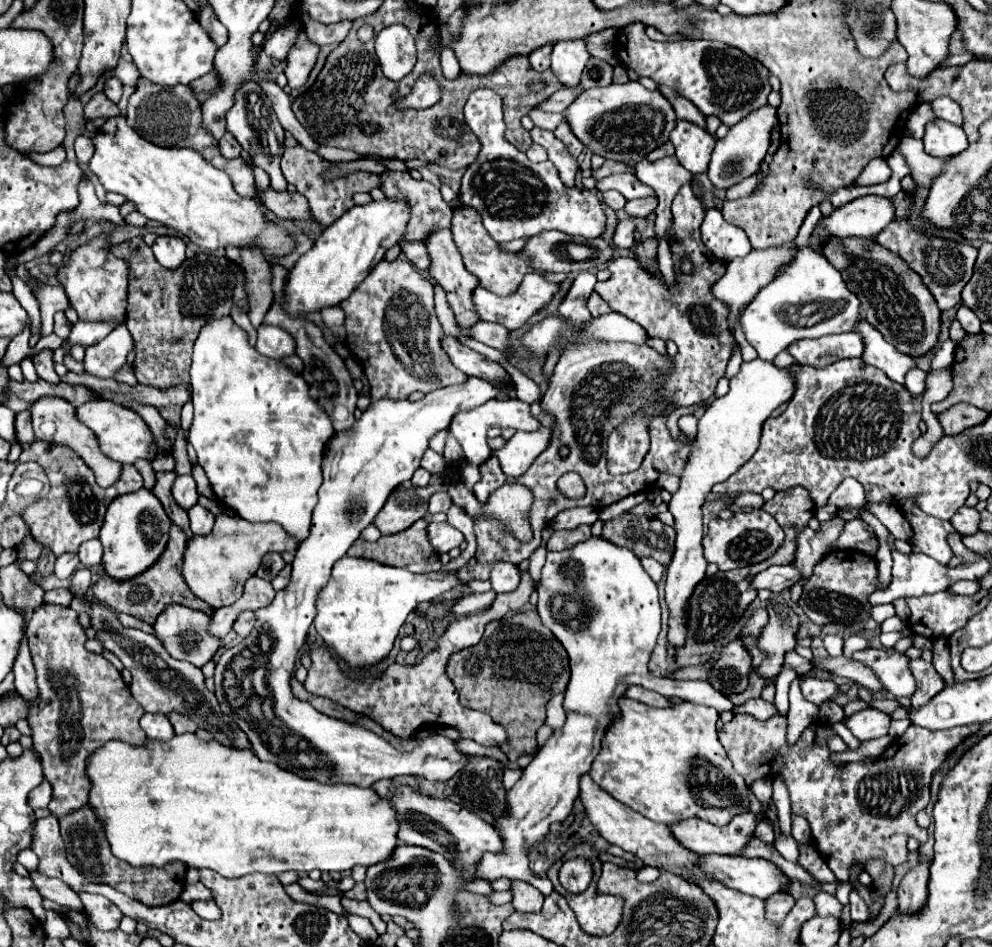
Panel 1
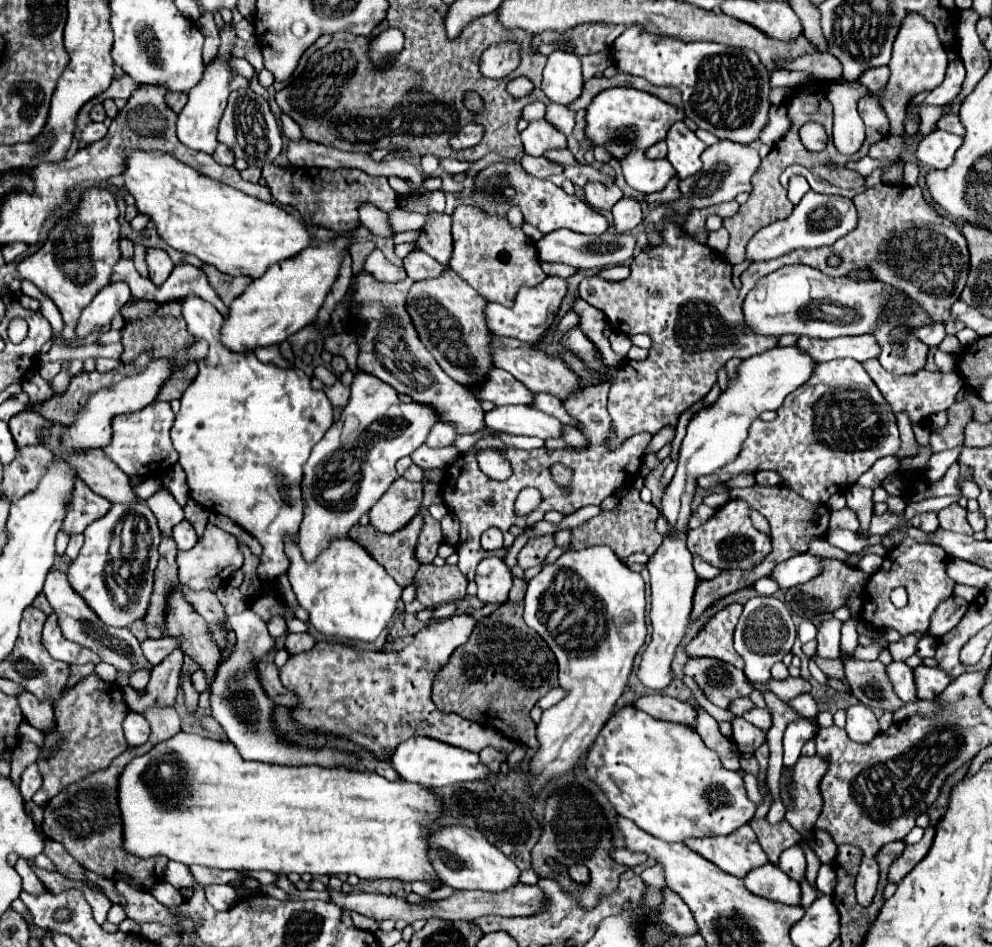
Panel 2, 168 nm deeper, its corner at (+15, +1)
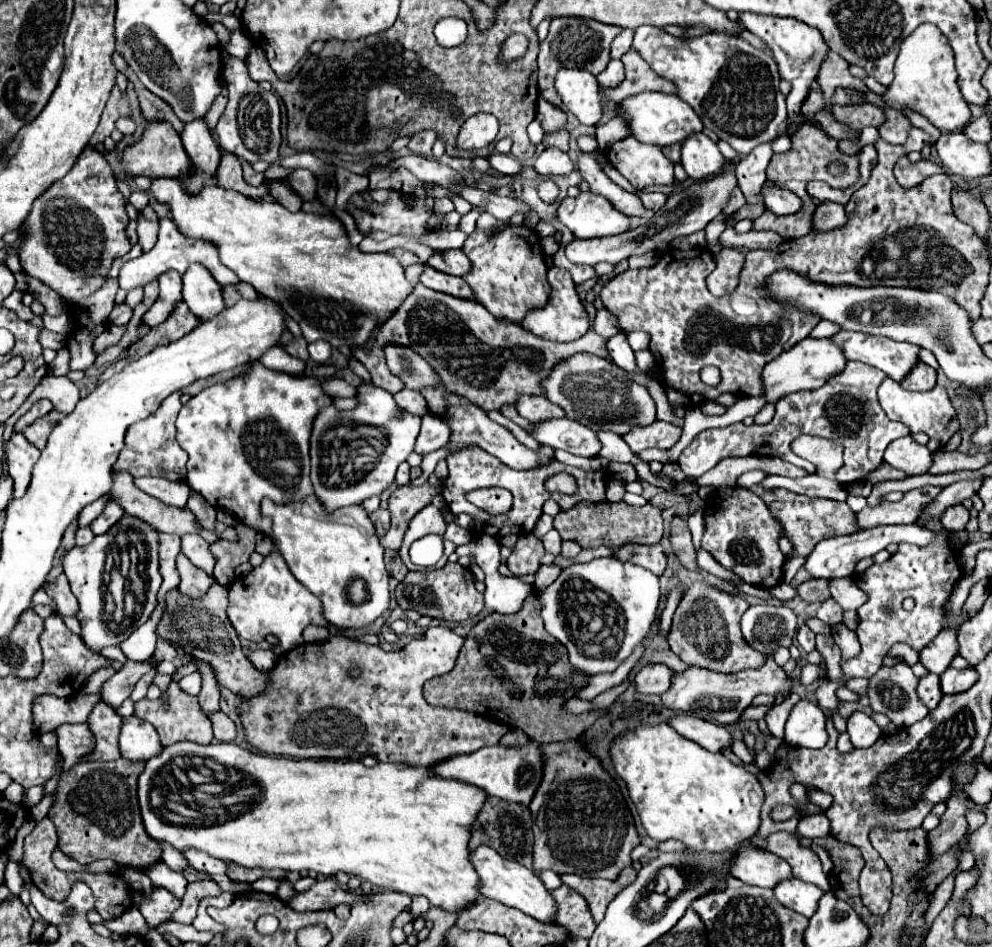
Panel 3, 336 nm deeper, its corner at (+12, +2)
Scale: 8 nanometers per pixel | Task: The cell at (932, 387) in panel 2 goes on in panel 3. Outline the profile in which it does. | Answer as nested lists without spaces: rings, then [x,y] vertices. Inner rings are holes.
[[[888,377],[878,389],[878,401],[880,401],[880,405],[886,411],[890,421],[904,423],[910,429],[910,433],[926,433],[928,439],[930,439],[926,447],[932,453],[942,449],[948,443],[948,439],[960,429],[958,415],[956,415],[952,403],[948,401],[946,391],[942,387],[938,387],[938,385],[928,393],[908,393],[906,389],[900,387],[900,383],[896,383],[896,381],[892,381]]]

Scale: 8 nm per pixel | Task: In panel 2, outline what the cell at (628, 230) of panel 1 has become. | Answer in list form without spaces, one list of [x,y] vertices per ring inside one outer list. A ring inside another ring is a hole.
[[[621,198],[613,206],[613,228],[617,234],[631,232],[637,224],[641,224],[641,204],[633,198]]]

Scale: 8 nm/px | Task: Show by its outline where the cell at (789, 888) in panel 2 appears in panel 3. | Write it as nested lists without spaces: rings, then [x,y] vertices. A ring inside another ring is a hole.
[[[792,879],[792,881],[782,881],[780,885],[776,885],[774,895],[784,907],[810,919],[816,913],[818,901],[824,895],[824,891],[812,883]]]

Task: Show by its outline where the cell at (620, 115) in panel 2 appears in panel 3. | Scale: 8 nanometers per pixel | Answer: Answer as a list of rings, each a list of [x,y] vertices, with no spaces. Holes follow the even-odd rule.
[[[640,93],[636,97],[628,97],[618,105],[618,113],[624,115],[624,119],[630,125],[632,137],[636,137],[642,143],[666,147],[674,143],[682,143],[684,137],[690,137],[692,133],[702,131],[702,121],[700,117],[690,109],[688,103],[680,101],[676,95],[666,95],[666,93]]]

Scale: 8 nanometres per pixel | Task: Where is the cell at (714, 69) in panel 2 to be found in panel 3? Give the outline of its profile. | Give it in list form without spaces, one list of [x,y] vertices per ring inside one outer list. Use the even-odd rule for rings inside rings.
[[[652,25],[636,29],[634,47],[660,77],[676,85],[676,95],[698,113],[704,127],[728,141],[740,155],[748,155],[756,145],[778,135],[786,119],[786,101],[778,91],[778,65],[768,51],[764,53],[744,39],[726,33],[682,39]]]

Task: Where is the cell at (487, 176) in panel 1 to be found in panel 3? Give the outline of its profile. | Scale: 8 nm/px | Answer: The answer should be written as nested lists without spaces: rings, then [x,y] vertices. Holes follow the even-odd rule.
[[[580,193],[578,197],[566,197],[558,209],[558,221],[564,223],[576,237],[594,239],[594,237],[612,237],[626,233],[630,229],[630,219],[622,211],[618,211],[606,197],[598,193]]]

